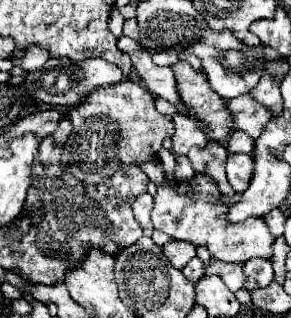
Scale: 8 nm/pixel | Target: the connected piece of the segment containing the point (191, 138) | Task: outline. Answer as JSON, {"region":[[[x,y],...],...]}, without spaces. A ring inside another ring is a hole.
{"region":[[[173,114],[173,120],[175,120],[173,150],[177,154],[187,154],[189,148],[193,148],[193,146],[205,148],[207,138],[205,138],[205,134],[201,132],[199,124],[193,118],[183,116],[183,114]]]}

